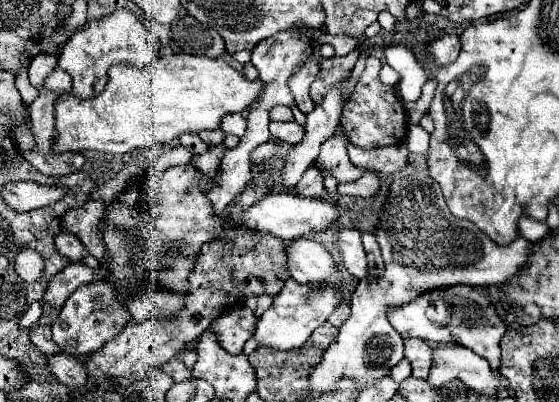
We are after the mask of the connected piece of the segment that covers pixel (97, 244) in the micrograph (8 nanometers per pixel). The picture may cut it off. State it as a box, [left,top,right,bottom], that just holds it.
[61,200,107,260]

